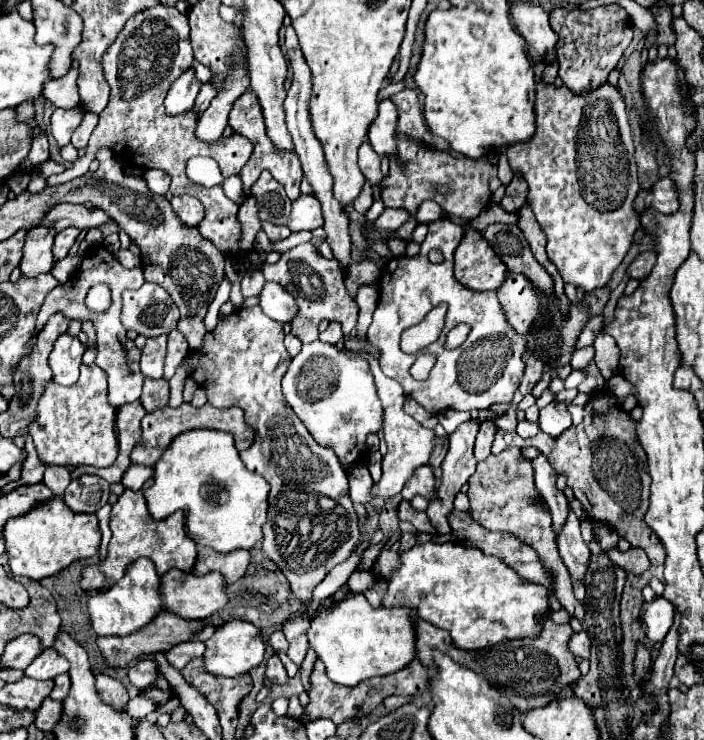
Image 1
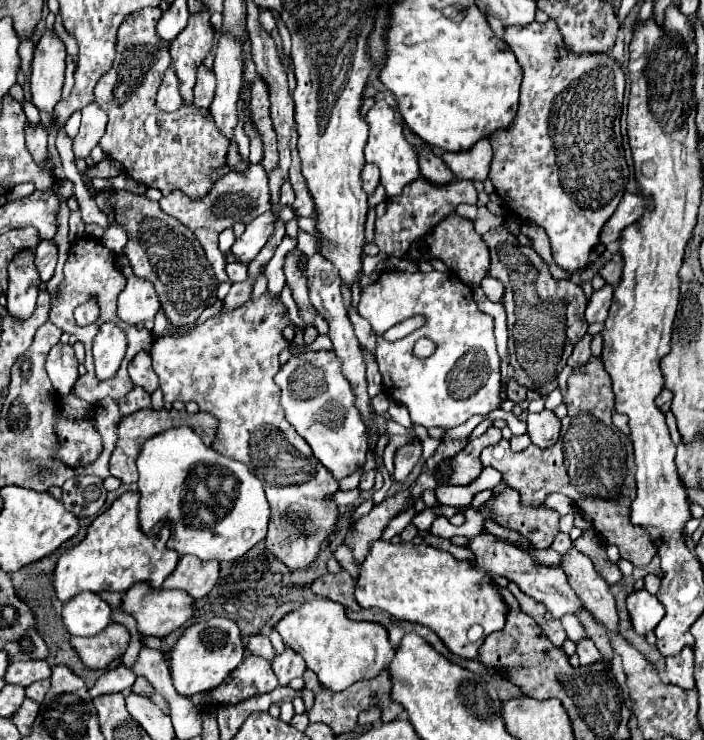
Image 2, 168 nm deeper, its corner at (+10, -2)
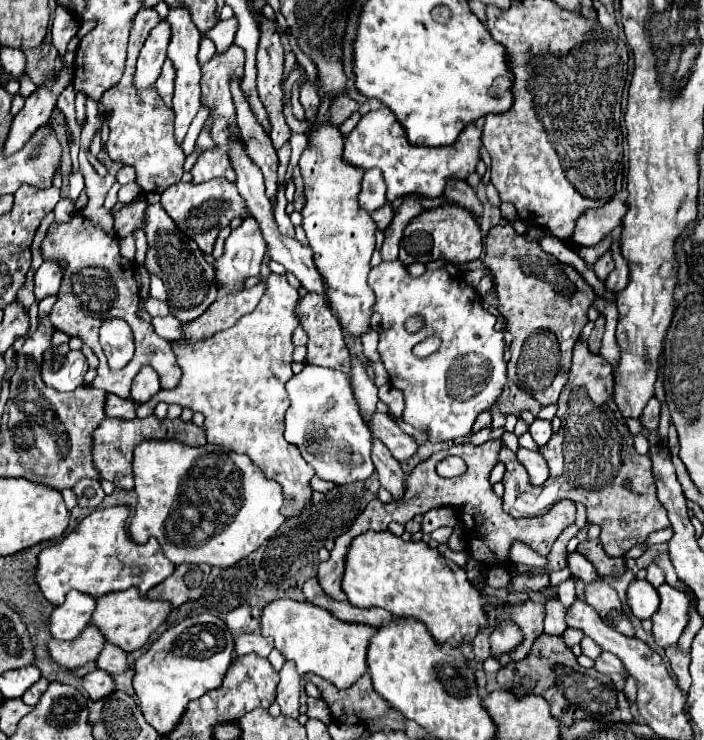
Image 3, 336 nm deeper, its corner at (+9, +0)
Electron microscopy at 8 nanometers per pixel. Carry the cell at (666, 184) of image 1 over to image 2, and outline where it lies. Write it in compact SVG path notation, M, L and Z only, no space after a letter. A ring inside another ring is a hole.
M624 194L624 198L622 198L620 206L616 208L616 212L602 226L600 244L606 246L606 244L618 240L620 232L626 226L634 224L642 216L642 208L646 208L646 198L642 198L642 194Z

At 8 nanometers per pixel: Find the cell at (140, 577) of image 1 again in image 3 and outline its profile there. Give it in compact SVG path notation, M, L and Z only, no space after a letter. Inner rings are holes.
M71 590L61 606L51 612L49 630L51 636L57 640L73 640L89 626L91 616L95 612L95 598L87 596L85 592Z

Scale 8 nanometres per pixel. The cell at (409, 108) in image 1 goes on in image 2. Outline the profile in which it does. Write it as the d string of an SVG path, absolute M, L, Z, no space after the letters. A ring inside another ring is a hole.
M414 138L414 144L418 146L418 154L420 154L420 170L422 176L436 184L436 186L444 186L448 182L454 182L452 172L448 170L448 166L442 162L440 156L434 154L434 150L430 146L426 146L420 138Z

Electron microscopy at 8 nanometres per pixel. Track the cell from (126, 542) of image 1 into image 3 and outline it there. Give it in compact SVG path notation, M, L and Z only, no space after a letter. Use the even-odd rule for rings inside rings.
M129 506L95 510L87 518L83 518L79 526L59 544L47 546L39 554L37 584L51 604L63 604L69 590L79 590L89 596L103 596L109 592L119 592L137 586L141 596L145 596L153 586L173 574L175 564L171 564L163 556L163 550L155 538L145 544L135 544L129 538L129 514Z

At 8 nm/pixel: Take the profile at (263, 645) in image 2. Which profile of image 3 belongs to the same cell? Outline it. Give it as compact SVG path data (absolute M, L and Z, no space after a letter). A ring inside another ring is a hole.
M243 634L239 638L235 638L235 654L237 656L245 656L245 654L259 654L259 656L269 656L269 652L273 650L271 638L265 638L261 634Z

